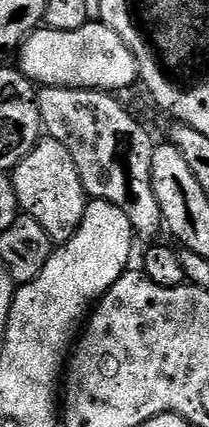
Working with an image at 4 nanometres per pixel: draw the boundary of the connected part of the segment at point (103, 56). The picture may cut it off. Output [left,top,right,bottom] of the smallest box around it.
[16,22,140,94]

